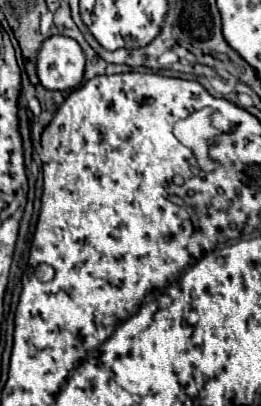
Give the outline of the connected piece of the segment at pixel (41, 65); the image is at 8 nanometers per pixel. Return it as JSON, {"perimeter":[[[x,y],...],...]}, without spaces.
{"perimeter":[[[51,36],[37,58],[37,76],[47,90],[71,90],[83,80],[85,54],[67,36]]]}

